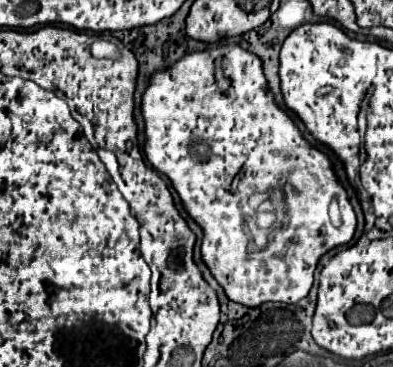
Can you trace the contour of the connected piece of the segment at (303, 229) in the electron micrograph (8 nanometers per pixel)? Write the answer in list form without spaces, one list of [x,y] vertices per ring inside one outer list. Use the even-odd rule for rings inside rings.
[[[228,45],[228,47],[216,47],[216,49],[210,49],[210,51],[202,51],[202,53],[190,53],[190,55],[186,55],[186,57],[184,57],[184,59],[180,59],[180,61],[178,61],[178,63],[174,63],[174,65],[172,65],[172,67],[170,67],[170,69],[166,69],[166,71],[158,71],[158,73],[154,73],[154,75],[152,75],[152,81],[150,81],[150,87],[148,87],[148,89],[146,89],[146,93],[144,93],[144,97],[142,97],[142,115],[144,115],[144,123],[146,123],[146,145],[144,145],[144,151],[146,151],[146,157],[148,157],[148,161],[150,161],[150,163],[152,163],[152,165],[154,165],[154,169],[158,169],[158,171],[162,171],[162,173],[166,173],[166,175],[168,175],[168,177],[170,177],[170,179],[172,179],[172,183],[174,183],[174,187],[176,187],[176,191],[178,191],[178,195],[180,195],[180,199],[182,199],[182,203],[184,203],[184,207],[186,207],[186,209],[188,209],[188,213],[190,213],[190,217],[192,217],[192,219],[194,219],[194,221],[198,221],[198,225],[200,225],[200,227],[202,227],[202,229],[204,229],[204,241],[202,241],[202,259],[204,259],[204,263],[206,263],[206,265],[208,265],[208,269],[210,269],[210,271],[212,271],[212,275],[214,275],[214,277],[216,277],[216,281],[218,281],[218,283],[220,283],[220,285],[222,285],[222,287],[224,287],[224,289],[226,289],[226,295],[228,295],[228,299],[232,299],[232,301],[236,301],[236,303],[242,303],[242,305],[248,305],[248,307],[258,307],[258,305],[262,305],[262,303],[268,303],[268,301],[278,301],[278,303],[298,303],[298,301],[300,301],[300,299],[304,299],[304,297],[306,297],[306,295],[308,295],[308,291],[310,291],[310,287],[312,287],[312,281],[314,281],[314,269],[316,269],[316,265],[318,265],[318,259],[320,259],[320,257],[322,257],[322,255],[324,255],[324,253],[326,253],[326,251],[330,251],[330,249],[334,249],[334,247],[338,247],[338,245],[344,245],[344,243],[348,243],[348,241],[350,241],[350,239],[352,239],[352,235],[354,235],[354,229],[356,229],[356,215],[354,215],[354,209],[352,209],[352,205],[350,205],[350,201],[348,201],[348,195],[346,195],[346,189],[344,189],[344,187],[342,187],[342,185],[340,185],[340,183],[338,183],[338,179],[336,179],[336,175],[334,175],[334,171],[332,171],[332,169],[330,169],[330,159],[328,159],[328,157],[326,157],[326,155],[324,155],[324,153],[322,153],[322,151],[318,151],[318,149],[314,149],[314,147],[310,147],[310,145],[308,145],[308,143],[304,143],[304,137],[303,137],[303,136],[302,136],[302,135],[301,135],[301,133],[300,133],[300,131],[299,131],[299,129],[298,129],[298,128],[297,128],[297,126],[296,126],[296,125],[294,125],[294,121],[292,121],[292,119],[290,119],[290,115],[288,115],[288,113],[286,113],[286,111],[282,111],[282,109],[278,109],[278,107],[276,107],[276,103],[274,103],[274,99],[272,99],[272,97],[270,97],[270,95],[268,95],[268,85],[266,85],[266,79],[264,79],[264,73],[262,73],[262,61],[260,61],[260,59],[258,59],[258,57],[256,57],[256,55],[254,55],[254,53],[248,53],[248,51],[244,51],[244,49],[242,49],[242,47],[240,47],[240,45]],[[218,61],[222,61],[222,63],[224,63],[224,75],[226,75],[226,77],[228,77],[228,79],[230,79],[230,85],[228,85],[228,87],[222,87],[222,85],[220,85],[220,81],[218,81],[218,79],[216,79],[216,77],[214,77],[214,75],[216,75],[216,73],[214,73],[214,65],[216,65],[216,63],[218,63]],[[198,143],[206,143],[206,145],[208,145],[208,153],[206,153],[206,155],[204,155],[204,159],[202,159],[202,157],[198,157],[198,155],[196,155],[196,145],[198,145]],[[230,179],[254,179],[254,180],[252,180],[252,181],[253,181],[253,183],[254,183],[254,184],[256,184],[256,185],[254,185],[254,187],[255,187],[255,186],[256,186],[256,191],[254,191],[254,192],[252,192],[252,193],[251,193],[251,194],[250,194],[250,196],[251,196],[251,195],[252,195],[252,194],[253,194],[253,193],[255,193],[255,192],[262,192],[262,193],[264,193],[264,192],[267,192],[267,191],[268,191],[268,190],[269,190],[269,188],[273,188],[273,189],[274,189],[274,190],[275,190],[275,181],[280,181],[280,183],[286,183],[286,181],[287,181],[287,183],[286,183],[286,185],[291,185],[291,186],[292,186],[292,187],[291,187],[291,188],[292,188],[292,189],[290,189],[290,187],[288,187],[288,191],[286,191],[286,198],[285,198],[285,207],[286,207],[286,216],[285,216],[285,223],[284,223],[284,225],[282,225],[282,228],[281,228],[281,229],[279,229],[279,230],[277,230],[277,231],[274,231],[274,233],[272,233],[272,235],[268,235],[268,237],[266,237],[266,235],[265,235],[265,231],[264,231],[264,230],[261,230],[261,229],[260,229],[260,227],[258,227],[258,225],[256,225],[256,216],[257,216],[257,213],[259,213],[259,212],[267,212],[267,211],[269,211],[269,210],[273,210],[273,209],[274,209],[274,208],[275,208],[275,201],[274,201],[274,200],[273,200],[273,201],[272,201],[272,199],[267,199],[267,200],[265,200],[265,201],[264,201],[264,202],[262,202],[262,203],[261,203],[261,205],[260,205],[260,206],[259,206],[259,207],[258,207],[258,208],[257,208],[257,209],[256,209],[256,210],[249,210],[249,205],[248,205],[248,200],[242,200],[242,199],[238,199],[238,191],[230,191]],[[332,201],[336,201],[336,203],[338,203],[338,207],[340,207],[340,215],[342,215],[342,225],[340,225],[340,227],[334,227],[334,225],[332,225],[332,223],[330,223],[330,217],[328,217],[328,207],[330,207],[330,203],[332,203]]]

